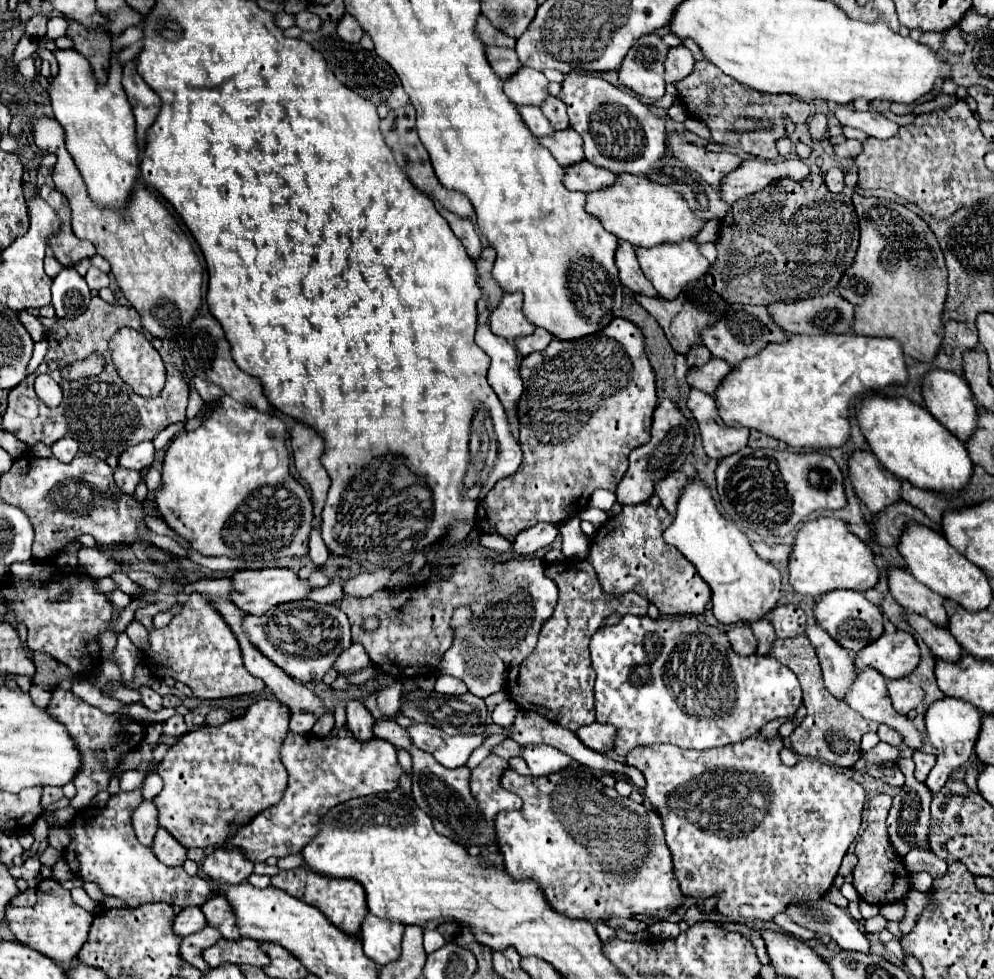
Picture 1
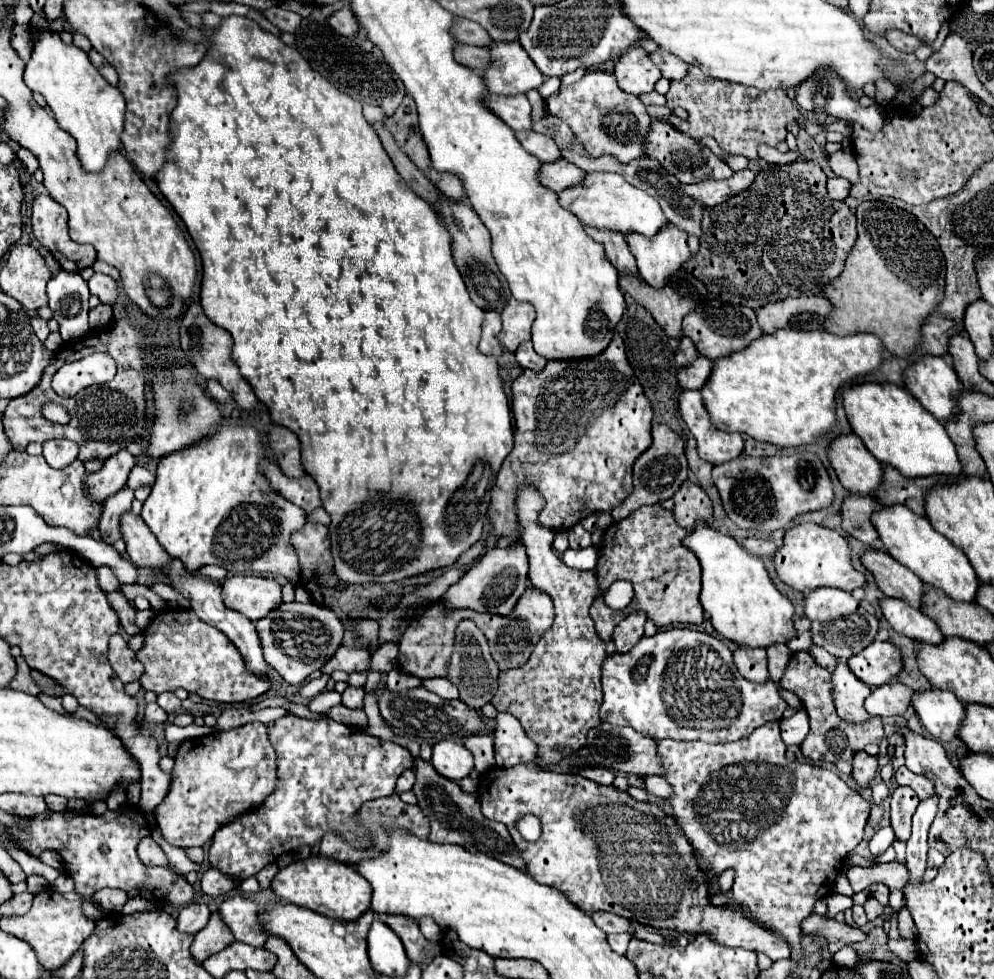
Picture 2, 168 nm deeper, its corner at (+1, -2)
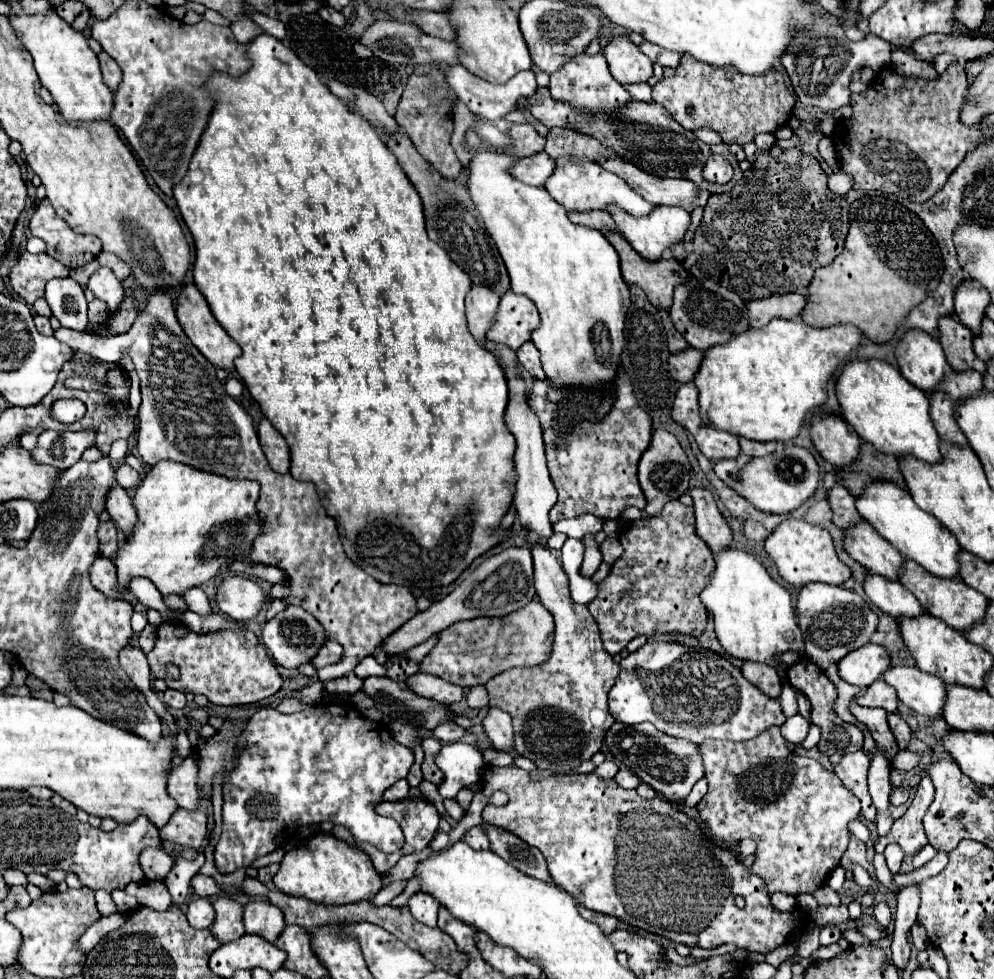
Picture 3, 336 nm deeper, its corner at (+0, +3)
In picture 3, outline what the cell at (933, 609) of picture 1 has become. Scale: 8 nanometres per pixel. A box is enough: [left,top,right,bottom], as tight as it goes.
[844,520,902,580]

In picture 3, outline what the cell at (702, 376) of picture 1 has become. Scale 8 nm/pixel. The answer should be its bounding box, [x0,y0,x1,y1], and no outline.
[668,348,702,382]

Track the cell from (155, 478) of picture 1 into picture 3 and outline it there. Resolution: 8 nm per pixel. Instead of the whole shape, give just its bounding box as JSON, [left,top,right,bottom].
[116,464,140,490]

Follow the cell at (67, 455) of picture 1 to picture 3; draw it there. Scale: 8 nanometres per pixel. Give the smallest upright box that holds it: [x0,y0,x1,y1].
[32,430,94,470]

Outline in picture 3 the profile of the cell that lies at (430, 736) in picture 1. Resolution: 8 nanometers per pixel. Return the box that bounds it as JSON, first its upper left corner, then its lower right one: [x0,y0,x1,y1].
[434,742,484,798]

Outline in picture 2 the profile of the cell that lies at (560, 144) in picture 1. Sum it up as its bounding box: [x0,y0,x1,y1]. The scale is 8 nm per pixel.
[515,131,561,163]

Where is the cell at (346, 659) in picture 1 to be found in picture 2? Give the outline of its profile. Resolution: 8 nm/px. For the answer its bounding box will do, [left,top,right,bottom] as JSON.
[323,647,371,675]

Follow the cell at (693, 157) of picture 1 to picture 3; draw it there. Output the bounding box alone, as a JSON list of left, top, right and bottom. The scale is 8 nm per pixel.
[528,88,742,195]

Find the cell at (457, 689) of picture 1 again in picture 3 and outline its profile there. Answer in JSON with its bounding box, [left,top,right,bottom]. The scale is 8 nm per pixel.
[406,672,464,706]

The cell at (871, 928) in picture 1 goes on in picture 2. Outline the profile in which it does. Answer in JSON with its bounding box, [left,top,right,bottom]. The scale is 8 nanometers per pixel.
[801,915,867,960]

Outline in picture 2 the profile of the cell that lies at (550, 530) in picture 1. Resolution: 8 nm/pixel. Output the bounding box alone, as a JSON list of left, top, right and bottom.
[443,541,529,615]

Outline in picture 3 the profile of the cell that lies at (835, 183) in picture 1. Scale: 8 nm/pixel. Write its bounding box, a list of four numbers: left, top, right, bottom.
[828,172,854,196]

